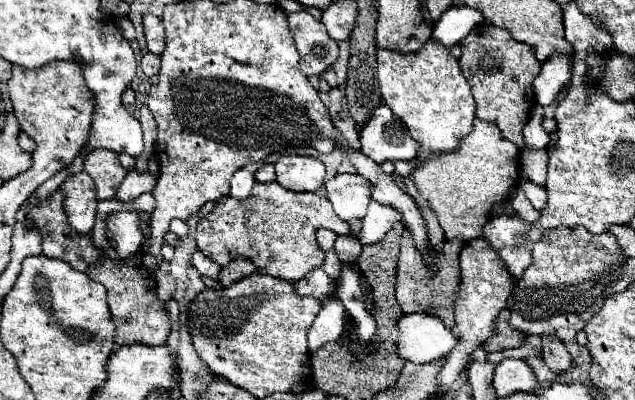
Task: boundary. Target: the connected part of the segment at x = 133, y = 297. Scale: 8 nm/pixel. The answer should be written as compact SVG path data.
M136 212L140 216L140 230L142 230L142 246L136 254L130 258L122 258L120 262L114 262L112 258L104 256L94 266L88 266L86 274L106 286L108 290L108 308L112 314L112 320L116 324L116 338L114 342L118 346L128 344L146 344L146 346L162 346L166 344L170 336L170 314L168 308L158 300L156 296L156 272L158 262L150 254L150 214L148 212Z

